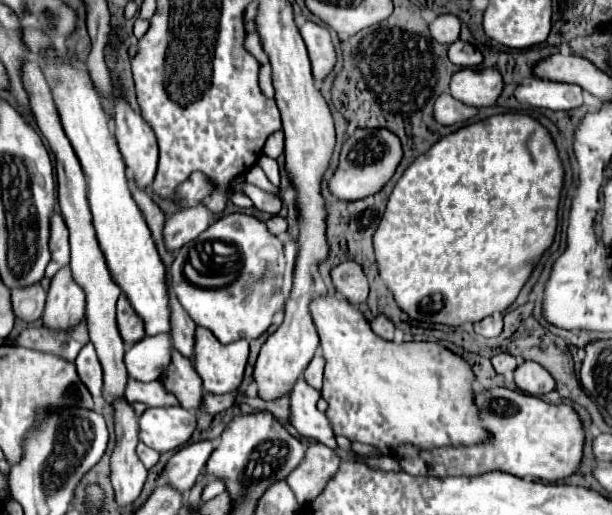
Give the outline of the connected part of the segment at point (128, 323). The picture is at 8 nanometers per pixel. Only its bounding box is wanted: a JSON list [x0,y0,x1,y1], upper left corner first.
[118,297,146,345]

